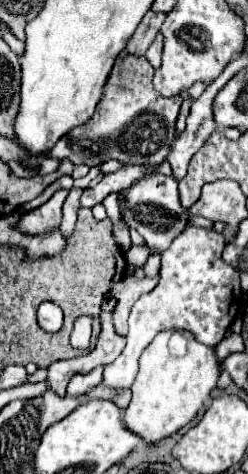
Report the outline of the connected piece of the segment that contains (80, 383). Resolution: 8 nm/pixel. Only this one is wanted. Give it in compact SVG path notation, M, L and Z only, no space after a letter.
M94 368L92 372L88 374L76 374L70 384L68 384L68 394L70 396L84 396L88 394L94 386L98 386L102 382L102 372L104 368Z

